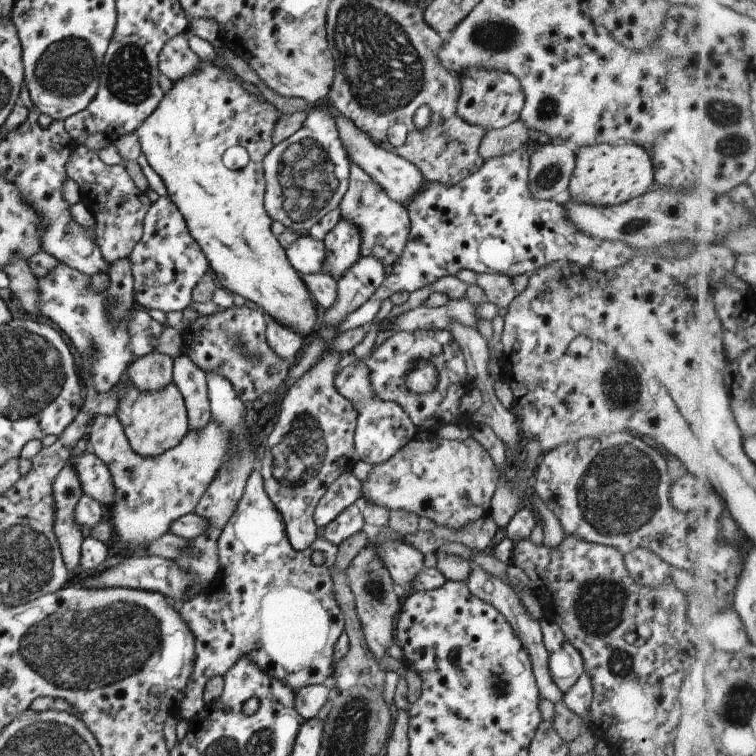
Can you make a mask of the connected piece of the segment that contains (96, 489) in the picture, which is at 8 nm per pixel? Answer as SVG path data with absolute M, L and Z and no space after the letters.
M84 452L71 458L71 468L78 474L83 494L87 494L100 502L112 506L114 504L114 480L106 464L95 456Z

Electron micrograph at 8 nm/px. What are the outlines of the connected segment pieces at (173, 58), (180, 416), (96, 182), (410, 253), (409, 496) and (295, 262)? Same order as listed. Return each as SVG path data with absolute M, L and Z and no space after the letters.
M183 33L168 40L159 54L159 70L174 83L198 70L201 59L192 52L189 37Z
M172 383L156 392L140 393L132 384L118 386L121 400L115 416L123 427L124 435L134 453L139 456L160 456L163 452L180 444L189 431L188 412L178 387Z
M78 145L65 165L68 179L78 184L80 201L90 210L95 222L95 244L108 262L130 257L143 236L143 221L152 201L134 184L125 166L108 165L84 145Z
M520 147L510 154L496 156L485 160L482 168L463 178L454 186L444 186L440 182L426 182L412 201L406 204L411 229L408 244L400 256L400 260L388 269L386 280L381 287L360 307L352 312L344 322L336 328L338 332L363 327L370 324L379 312L382 302L392 298L395 292L414 292L428 287L439 278L456 275L460 270L472 270L477 274L503 274L504 276L520 276L531 274L535 269L548 266L551 262L564 260L580 266L590 266L598 272L610 272L629 262L636 250L622 241L594 239L580 232L574 222L566 218L564 204L550 200L536 200L528 190L529 174L528 148Z
M473 437L466 440L442 440L442 438L414 438L386 462L372 466L372 472L362 480L361 498L363 503L372 502L388 510L407 510L419 517L426 516L437 526L446 526L462 532L470 523L490 515L490 501L496 492L502 470L494 465L484 446Z
M308 233L301 234L285 251L290 264L301 276L322 273L326 258L324 241L314 240Z

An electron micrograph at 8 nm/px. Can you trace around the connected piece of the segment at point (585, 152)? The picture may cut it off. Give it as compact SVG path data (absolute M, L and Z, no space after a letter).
M620 142L616 145L610 143L594 144L575 150L576 166L568 182L570 198L582 204L592 206L616 206L635 197L645 194L654 184L654 166L650 154L641 145Z

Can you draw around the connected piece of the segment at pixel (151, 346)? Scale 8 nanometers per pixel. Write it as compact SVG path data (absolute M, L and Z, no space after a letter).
M135 307L132 319L128 324L131 337L131 354L135 359L147 356L156 351L164 325L150 317L148 311Z

